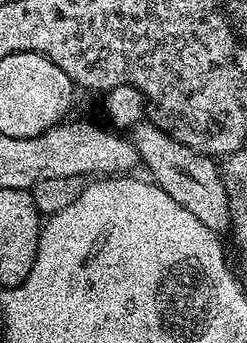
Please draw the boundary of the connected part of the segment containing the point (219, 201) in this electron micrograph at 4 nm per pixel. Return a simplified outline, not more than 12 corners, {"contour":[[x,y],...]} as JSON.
{"contour":[[148,122],[131,139],[152,183],[213,232],[230,231],[218,161]]}

